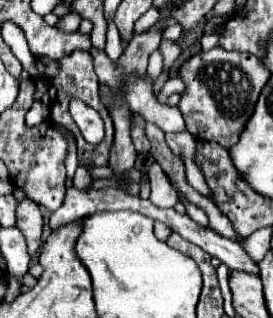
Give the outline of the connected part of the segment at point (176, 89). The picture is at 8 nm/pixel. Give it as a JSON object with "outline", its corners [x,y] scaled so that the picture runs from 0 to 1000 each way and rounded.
{"outline":[[[623,245],[590,280],[579,318],[608,318],[626,296],[667,296],[667,289],[674,289],[674,258],[659,258],[659,245]]]}

